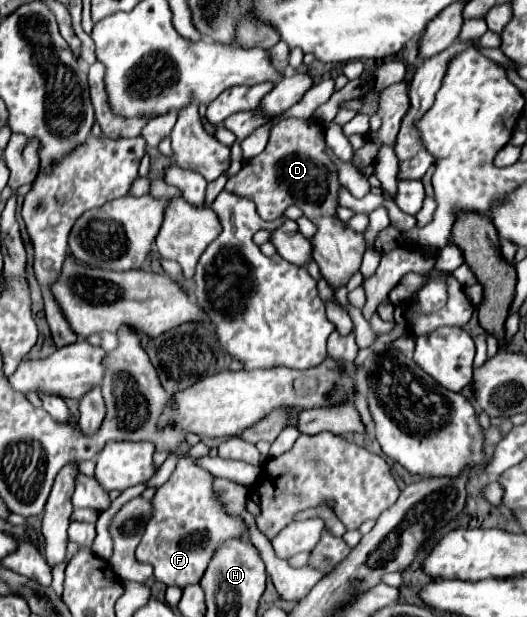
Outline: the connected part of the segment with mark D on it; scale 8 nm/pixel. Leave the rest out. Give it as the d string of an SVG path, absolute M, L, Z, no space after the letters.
M296 117L278 121L270 129L270 141L266 149L254 159L246 161L242 169L226 183L230 193L254 201L256 213L264 221L278 219L290 205L300 207L304 217L316 225L316 233L310 237L312 259L318 263L322 277L332 285L332 289L348 283L352 273L360 269L362 253L366 251L364 241L360 241L360 233L336 217L340 187L338 167L326 153L324 129L314 119Z

